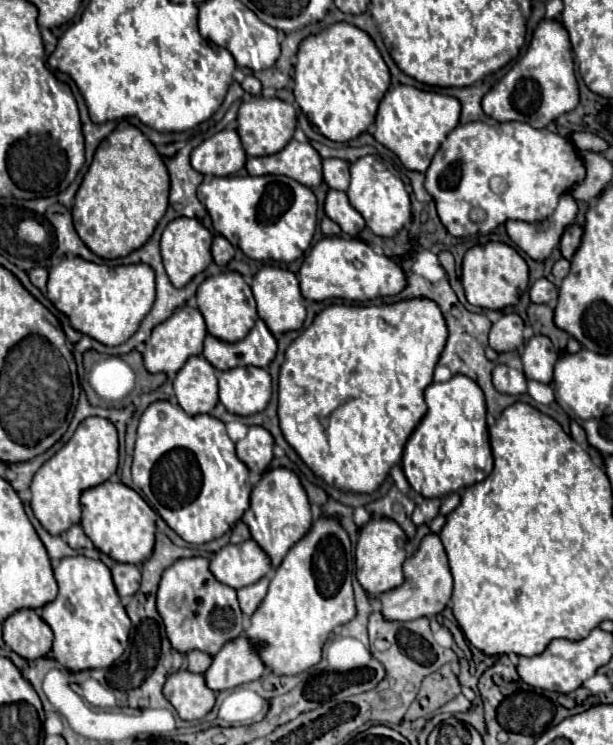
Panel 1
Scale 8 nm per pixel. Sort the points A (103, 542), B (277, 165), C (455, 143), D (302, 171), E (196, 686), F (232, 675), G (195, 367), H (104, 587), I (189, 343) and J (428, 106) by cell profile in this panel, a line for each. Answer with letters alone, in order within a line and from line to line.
A
B D
C
E
F
G
H
I
J

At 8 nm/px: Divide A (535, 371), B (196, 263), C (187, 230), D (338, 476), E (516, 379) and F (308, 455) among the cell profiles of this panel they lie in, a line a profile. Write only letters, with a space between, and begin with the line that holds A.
A
B C
D F
E

